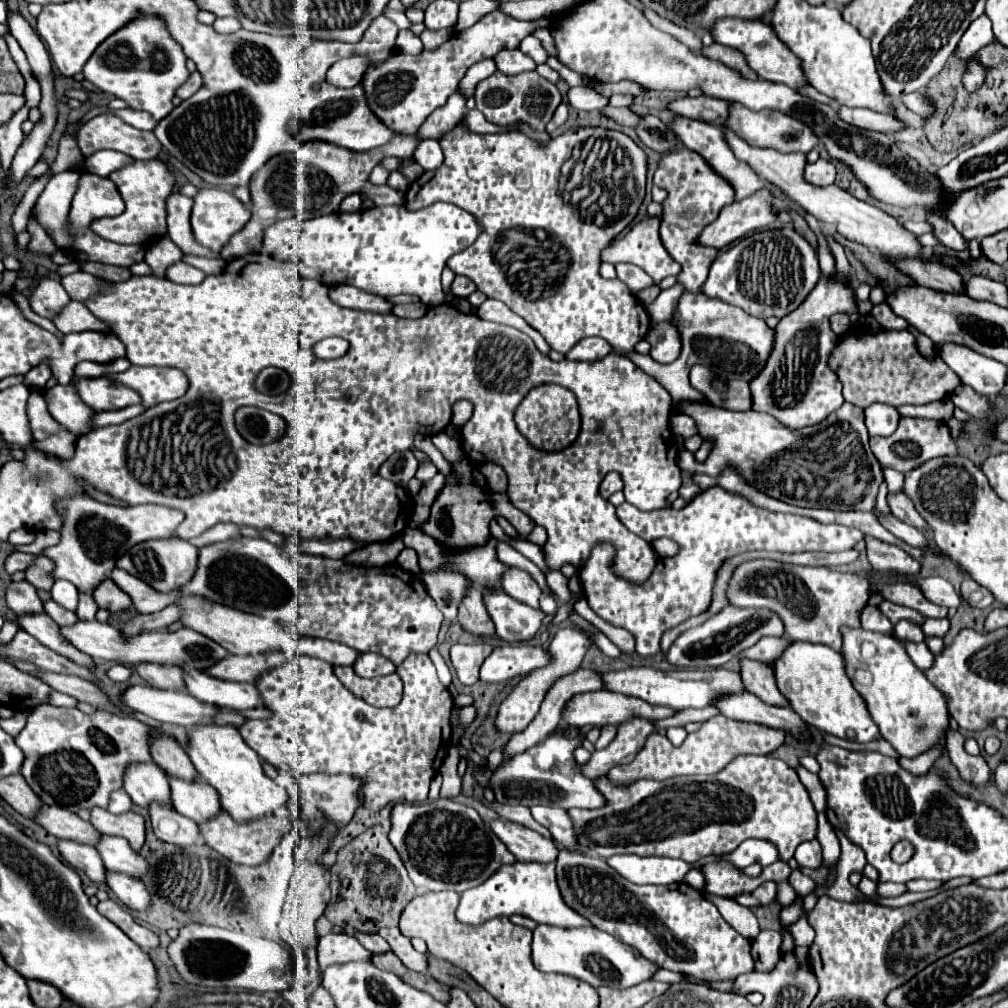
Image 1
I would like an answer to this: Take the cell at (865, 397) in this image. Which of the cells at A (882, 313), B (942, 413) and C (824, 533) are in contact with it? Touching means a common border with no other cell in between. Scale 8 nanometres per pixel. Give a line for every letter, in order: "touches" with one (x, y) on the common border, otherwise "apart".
A: touches (895, 330)
B: touches (922, 404)
C: apart

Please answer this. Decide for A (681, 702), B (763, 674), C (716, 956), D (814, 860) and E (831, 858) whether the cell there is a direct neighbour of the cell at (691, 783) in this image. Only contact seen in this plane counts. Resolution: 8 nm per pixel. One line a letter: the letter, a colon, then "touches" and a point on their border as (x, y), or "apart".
A: apart
B: apart
C: touches (597, 856)
D: touches (802, 842)
E: touches (817, 825)

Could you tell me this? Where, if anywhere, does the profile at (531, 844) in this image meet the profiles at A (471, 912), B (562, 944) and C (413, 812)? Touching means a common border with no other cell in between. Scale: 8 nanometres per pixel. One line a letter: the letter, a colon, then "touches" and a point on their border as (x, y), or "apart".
A: touches (535, 861)
B: apart
C: touches (502, 842)

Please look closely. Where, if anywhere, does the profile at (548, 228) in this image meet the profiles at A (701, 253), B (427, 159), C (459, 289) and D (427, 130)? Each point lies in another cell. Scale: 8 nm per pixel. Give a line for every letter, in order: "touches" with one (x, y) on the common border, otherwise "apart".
A: touches (666, 249)
B: touches (442, 161)
C: touches (468, 278)
D: touches (449, 132)

